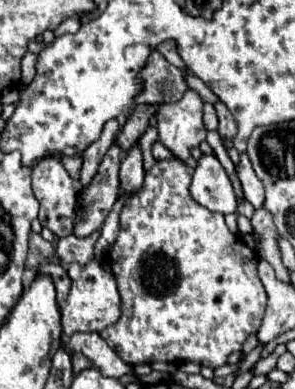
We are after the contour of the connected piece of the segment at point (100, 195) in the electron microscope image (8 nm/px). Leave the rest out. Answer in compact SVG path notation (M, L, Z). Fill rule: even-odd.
M113 144L107 150L93 182L81 192L81 206L77 210L73 230L75 236L79 238L91 236L101 228L103 220L107 218L111 206L119 196L119 160L121 148Z

